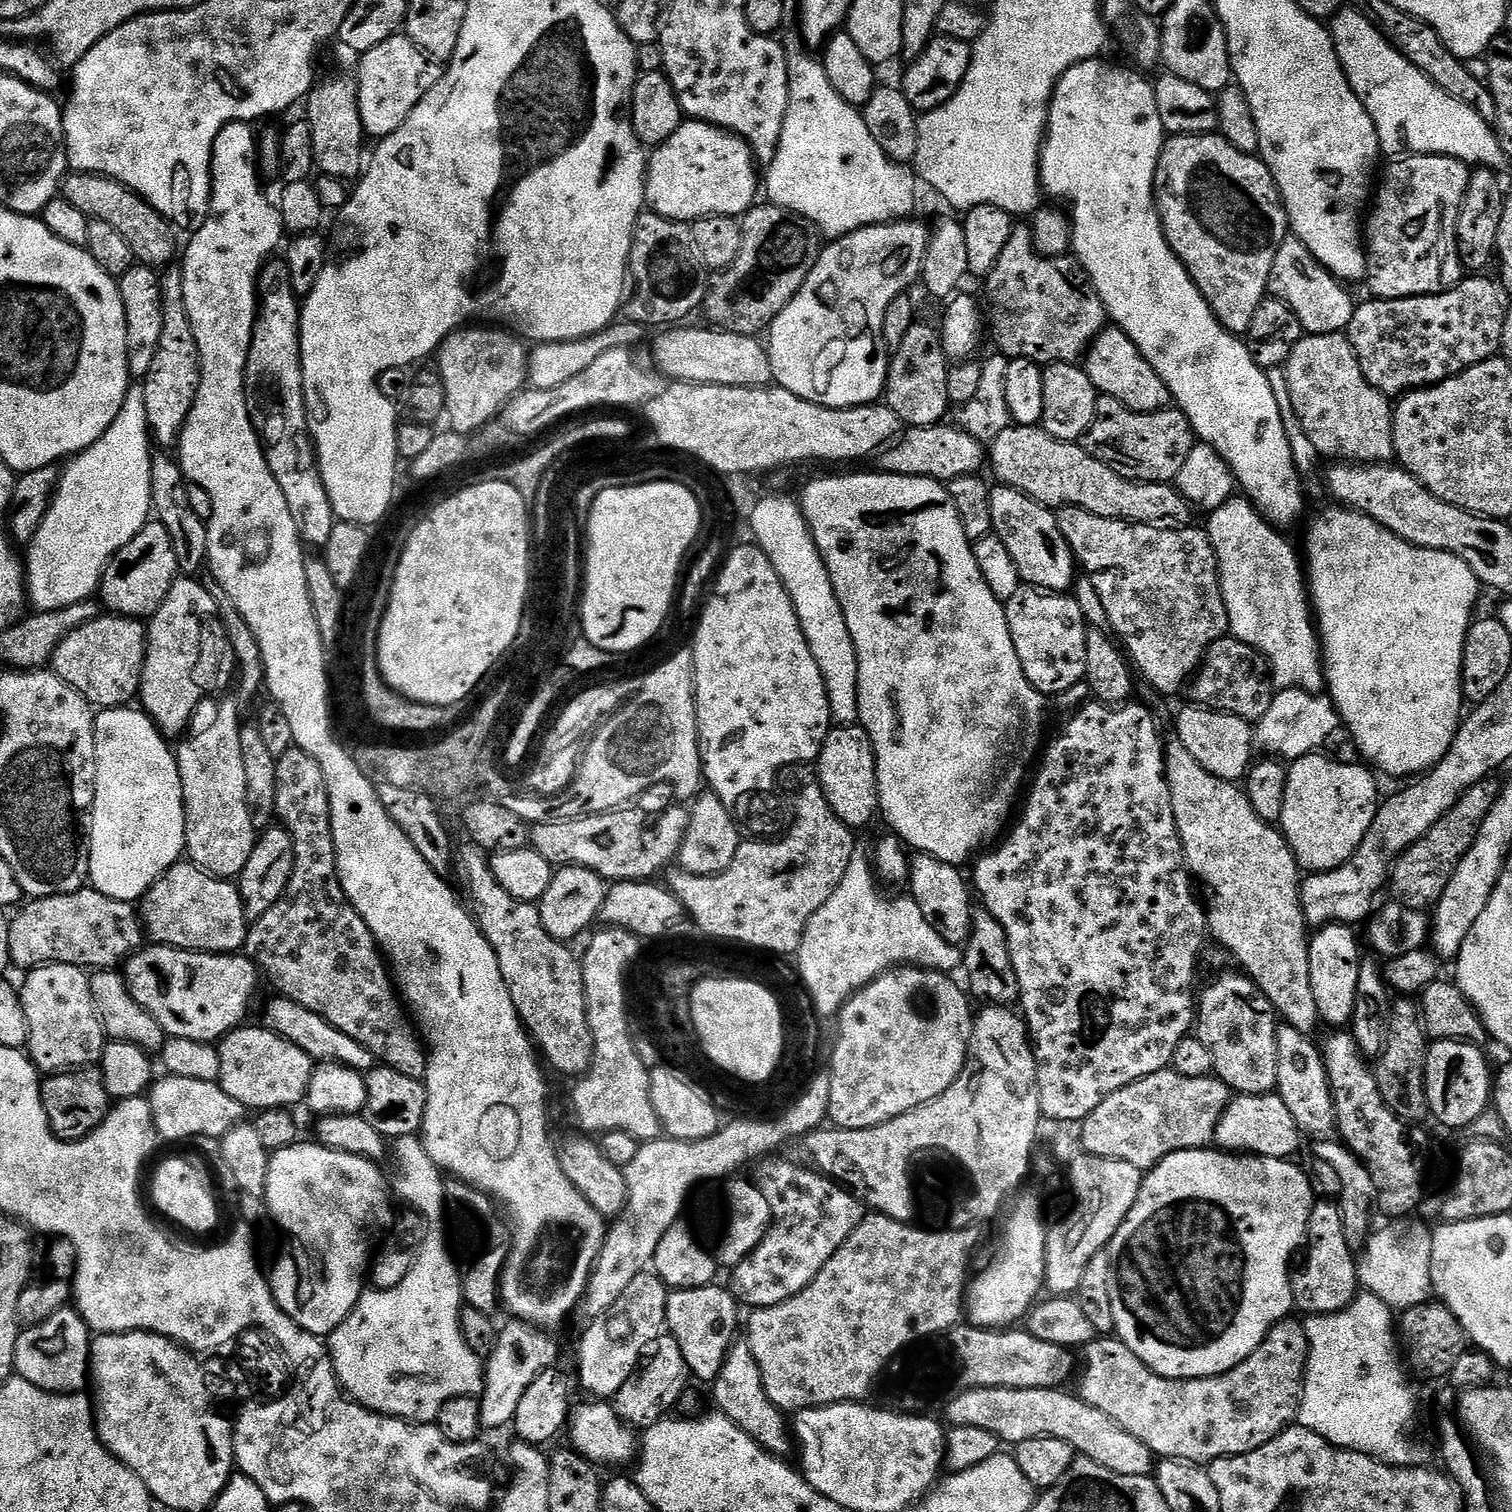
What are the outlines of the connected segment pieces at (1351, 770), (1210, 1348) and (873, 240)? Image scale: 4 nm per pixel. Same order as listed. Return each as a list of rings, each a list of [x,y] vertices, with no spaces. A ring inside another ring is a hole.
[[[1324,754],[1303,756],[1288,764],[1288,781],[1278,821],[1296,863],[1308,874],[1329,872],[1352,859],[1382,803],[1371,767],[1363,763],[1343,764],[1320,755]]]
[[[1209,1146],[1170,1154],[1143,1177],[1138,1198],[1132,1203],[1130,1214],[1116,1232],[1114,1244],[1115,1247],[1120,1247],[1120,1261],[1117,1262],[1116,1268],[1114,1264],[1114,1280],[1117,1285],[1120,1283],[1120,1292],[1118,1288],[1112,1301],[1116,1323],[1115,1335],[1126,1346],[1130,1346],[1130,1350],[1134,1350],[1134,1354],[1138,1354],[1138,1358],[1142,1358],[1142,1362],[1146,1362],[1146,1366],[1150,1366],[1150,1370],[1154,1370],[1159,1376],[1171,1380],[1197,1380],[1226,1374],[1234,1370],[1234,1366],[1250,1358],[1250,1354],[1258,1350],[1268,1331],[1291,1313],[1288,1311],[1293,1311],[1294,1301],[1288,1263],[1291,1262],[1292,1255],[1299,1250],[1300,1243],[1305,1243],[1308,1219],[1314,1203],[1314,1185],[1309,1173],[1305,1169],[1303,1172],[1298,1165],[1292,1163],[1296,1162],[1291,1159],[1279,1160],[1251,1154],[1233,1154]]]
[[[900,219],[848,232],[833,239],[829,243],[832,245],[821,251],[814,270],[810,270],[810,278],[806,278],[802,290],[794,294],[786,310],[774,318],[766,336],[768,357],[779,387],[827,408],[857,408],[863,404],[875,404],[885,395],[890,356],[887,351],[876,351],[885,347],[886,306],[890,306],[894,298],[905,295],[908,287],[921,279],[928,249],[929,225],[919,224],[914,219]]]

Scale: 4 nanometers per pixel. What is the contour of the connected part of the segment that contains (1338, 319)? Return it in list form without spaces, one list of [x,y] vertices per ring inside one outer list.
[[[1289,234],[1282,246],[1278,246],[1278,254],[1274,254],[1274,266],[1270,270],[1268,290],[1275,299],[1286,302],[1286,306],[1298,314],[1298,322],[1302,322],[1307,335],[1334,334],[1347,329],[1358,304],[1352,301],[1351,294],[1344,288],[1347,287],[1330,270],[1326,270],[1296,236]]]

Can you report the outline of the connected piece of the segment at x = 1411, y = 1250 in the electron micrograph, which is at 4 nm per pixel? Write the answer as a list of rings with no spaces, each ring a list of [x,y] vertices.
[[[1388,1226],[1376,1234],[1369,1235],[1369,1242],[1357,1267],[1357,1283],[1361,1289],[1374,1293],[1389,1308],[1396,1312],[1412,1309],[1416,1305],[1429,1303],[1435,1292],[1430,1274],[1430,1260],[1433,1256],[1432,1235],[1429,1231],[1418,1231],[1416,1242],[1404,1237],[1400,1226]]]

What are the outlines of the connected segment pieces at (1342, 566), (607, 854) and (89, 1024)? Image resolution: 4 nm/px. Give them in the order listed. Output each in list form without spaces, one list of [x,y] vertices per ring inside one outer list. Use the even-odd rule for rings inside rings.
[[[1331,506],[1308,528],[1308,541],[1302,544],[1302,552],[1306,557],[1306,583],[1310,589],[1310,603],[1314,609],[1314,623],[1318,629],[1322,659],[1324,661],[1324,678],[1327,695],[1336,703],[1336,713],[1339,714],[1343,727],[1348,728],[1356,748],[1365,756],[1363,759],[1369,765],[1381,768],[1388,776],[1408,776],[1416,778],[1433,768],[1447,754],[1460,727],[1462,713],[1466,708],[1464,691],[1462,690],[1462,654],[1468,626],[1474,619],[1472,611],[1476,608],[1476,599],[1482,593],[1479,578],[1458,558],[1442,550],[1419,548],[1386,530],[1369,516],[1354,512],[1351,508]]]
[[[668,808],[657,820],[647,820],[640,812],[632,810],[617,810],[615,812],[597,812],[594,816],[583,816],[573,820],[551,820],[541,824],[533,824],[530,828],[530,847],[546,862],[556,868],[569,868],[576,864],[579,868],[594,870],[606,882],[619,882],[621,880],[651,881],[656,875],[675,861],[680,855],[680,847],[688,829],[689,809]]]
[[[41,964],[27,973],[24,985],[19,985],[20,1005],[28,1023],[27,1055],[44,1074],[69,1070],[83,1070],[95,1065],[104,1052],[106,1037],[100,1017],[96,1015],[94,998],[90,994],[90,976],[87,971],[69,964]]]

